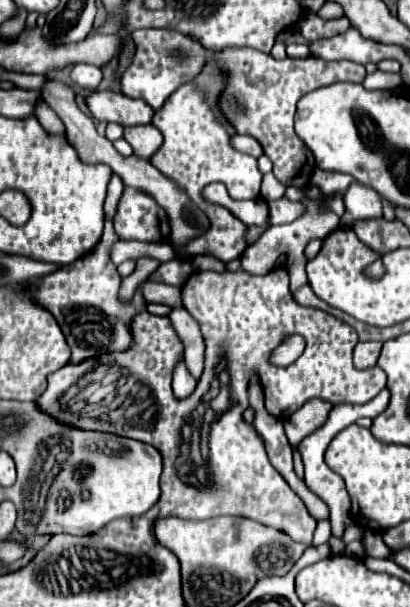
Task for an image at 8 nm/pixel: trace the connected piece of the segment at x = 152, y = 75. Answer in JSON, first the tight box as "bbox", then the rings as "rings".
{"bbox":[122,28,208,110],"rings":[[[170,28],[134,30],[132,38],[136,42],[136,54],[130,68],[122,76],[122,94],[140,98],[154,110],[158,110],[182,82],[196,78],[208,62],[206,48],[200,42]]]}

